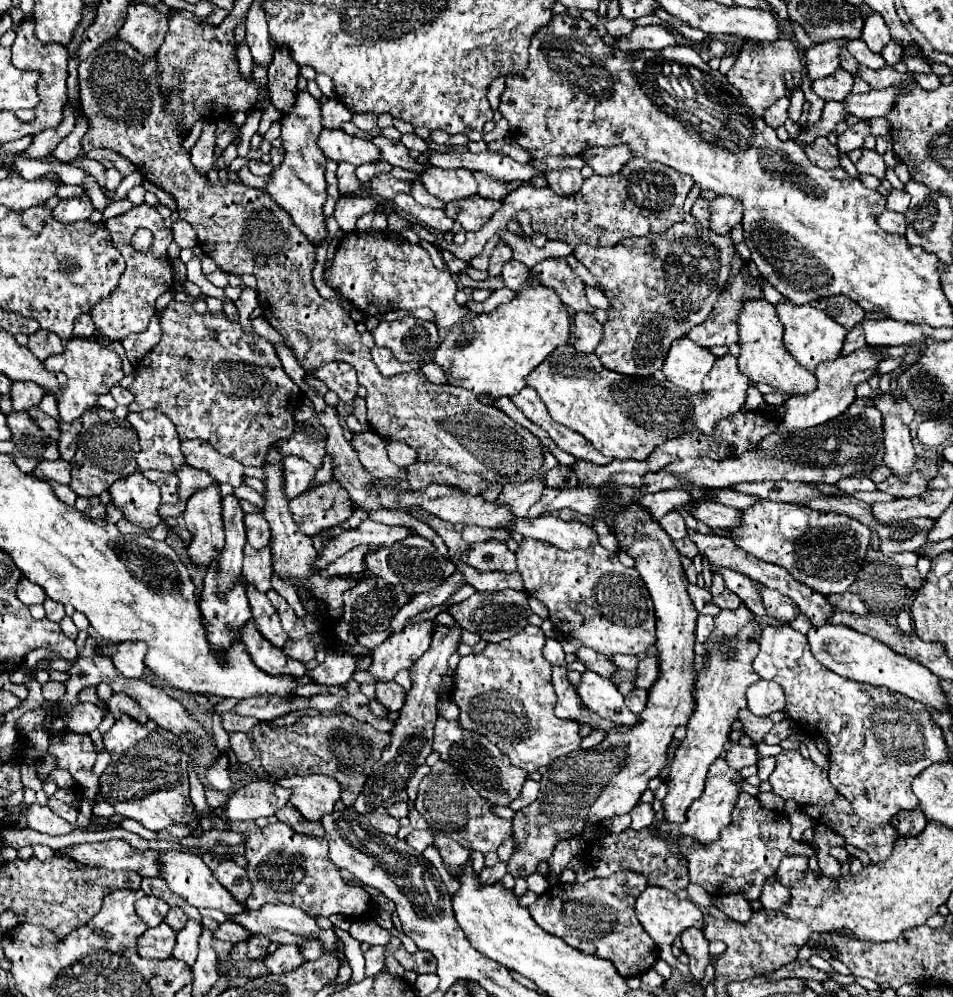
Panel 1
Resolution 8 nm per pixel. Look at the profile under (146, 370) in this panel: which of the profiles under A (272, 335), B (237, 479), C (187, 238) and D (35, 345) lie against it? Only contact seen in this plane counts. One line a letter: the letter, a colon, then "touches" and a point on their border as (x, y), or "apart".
A: touches (263, 337)
B: touches (215, 450)
C: apart
D: apart

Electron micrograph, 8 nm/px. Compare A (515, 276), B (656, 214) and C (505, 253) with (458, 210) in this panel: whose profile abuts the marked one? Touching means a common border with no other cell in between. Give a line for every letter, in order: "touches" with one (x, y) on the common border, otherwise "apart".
A: apart
B: touches (488, 220)
C: apart

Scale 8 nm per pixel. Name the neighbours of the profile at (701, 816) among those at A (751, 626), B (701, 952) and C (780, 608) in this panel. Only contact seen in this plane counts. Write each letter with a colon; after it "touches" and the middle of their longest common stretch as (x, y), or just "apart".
A: touches (696, 798)
B: apart
C: apart

